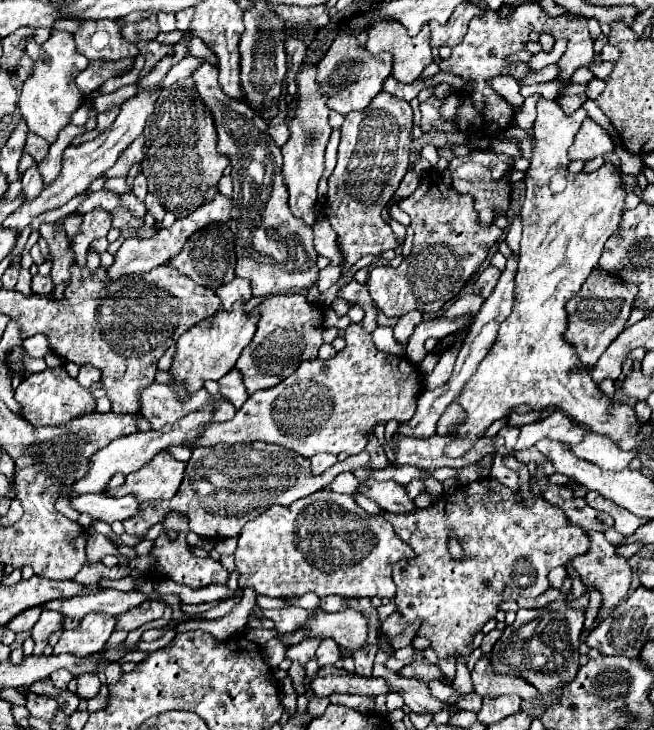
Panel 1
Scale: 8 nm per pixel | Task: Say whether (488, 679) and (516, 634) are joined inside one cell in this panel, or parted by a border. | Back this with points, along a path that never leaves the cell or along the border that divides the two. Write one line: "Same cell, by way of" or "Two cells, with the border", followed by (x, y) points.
Two cells, with the border (487, 655), (492, 668), (496, 672), (519, 676), (532, 684), (536, 690), (539, 690), (539, 693)

